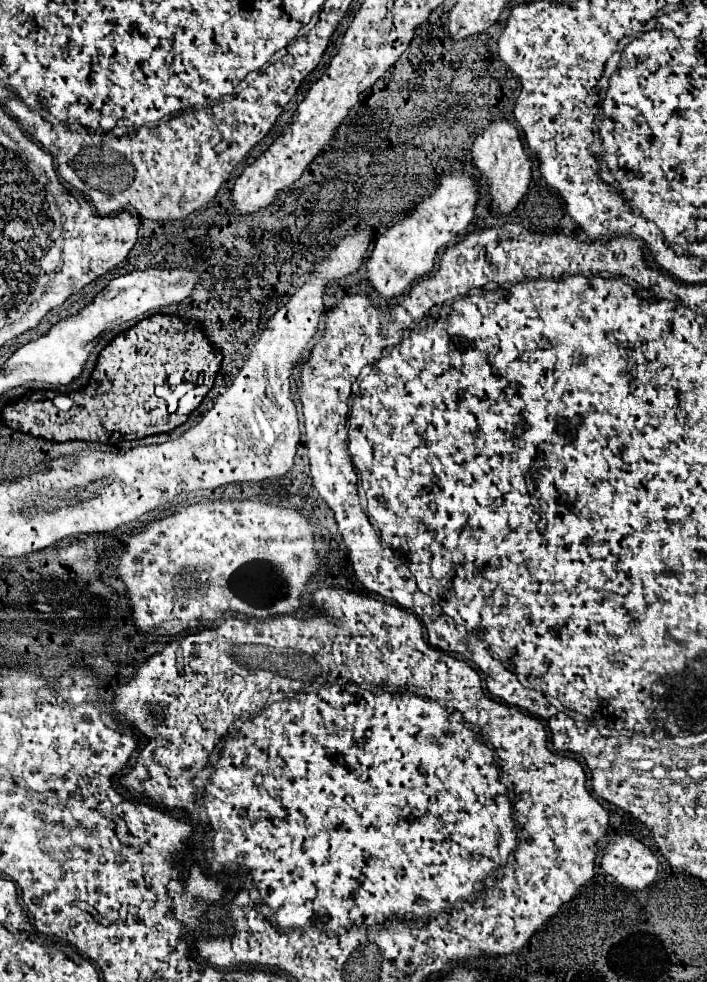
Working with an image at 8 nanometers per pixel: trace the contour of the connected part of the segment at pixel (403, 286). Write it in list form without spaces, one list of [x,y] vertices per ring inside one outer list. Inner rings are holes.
[[[446,174],[442,176],[432,196],[424,198],[410,216],[396,222],[376,238],[374,250],[364,266],[366,282],[378,294],[380,300],[390,302],[394,296],[408,292],[420,276],[432,272],[438,250],[446,246],[450,240],[454,240],[470,224],[476,200],[478,188],[468,174]]]

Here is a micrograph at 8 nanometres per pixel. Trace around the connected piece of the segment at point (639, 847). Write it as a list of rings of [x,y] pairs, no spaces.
[[[616,836],[612,844],[604,846],[602,868],[620,886],[628,890],[644,890],[656,880],[656,856],[634,836]]]

